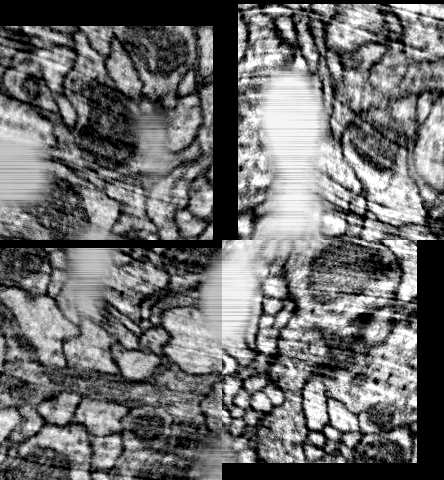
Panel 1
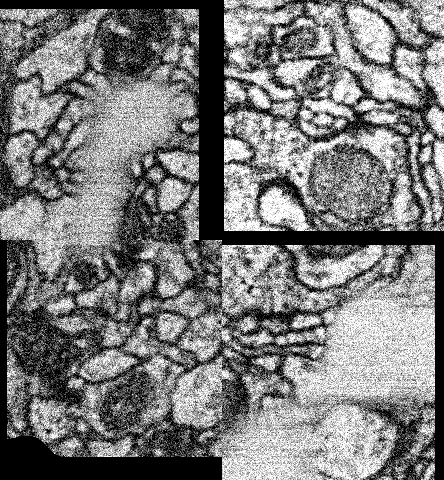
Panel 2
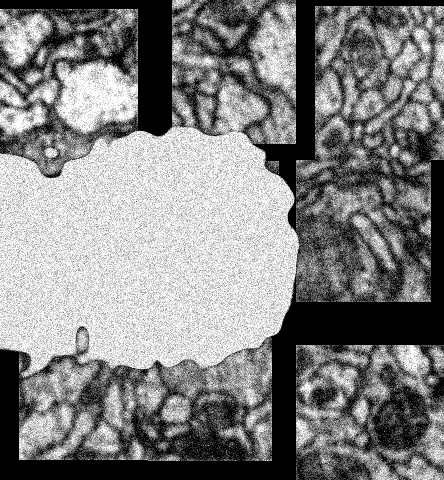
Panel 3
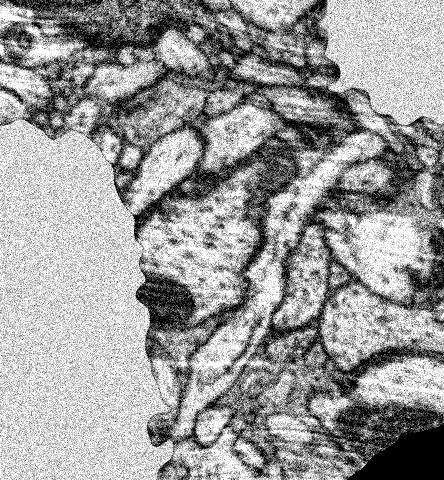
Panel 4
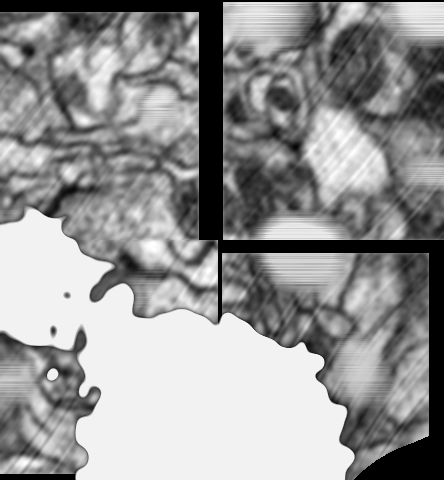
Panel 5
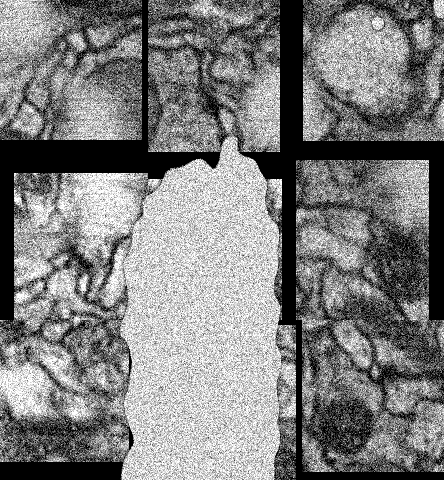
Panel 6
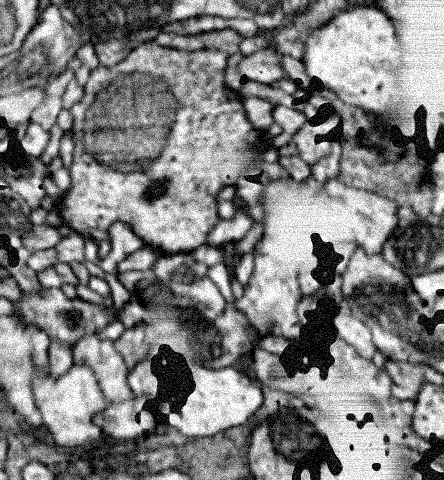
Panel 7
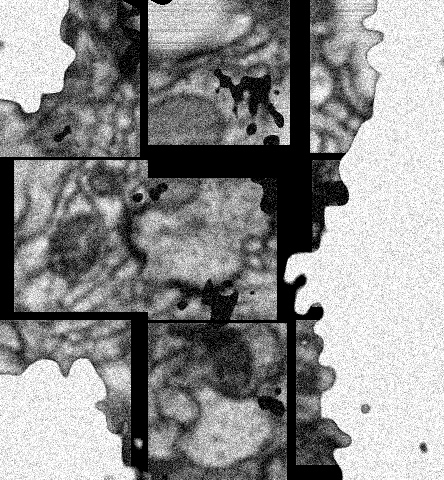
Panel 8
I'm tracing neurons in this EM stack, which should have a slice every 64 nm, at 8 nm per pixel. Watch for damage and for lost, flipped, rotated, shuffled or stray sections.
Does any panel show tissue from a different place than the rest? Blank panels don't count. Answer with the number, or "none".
4

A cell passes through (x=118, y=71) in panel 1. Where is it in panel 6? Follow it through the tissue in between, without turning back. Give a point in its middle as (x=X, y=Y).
(x=345, y=333)

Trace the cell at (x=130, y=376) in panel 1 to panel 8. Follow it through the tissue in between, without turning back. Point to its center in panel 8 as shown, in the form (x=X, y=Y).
(x=157, y=443)

